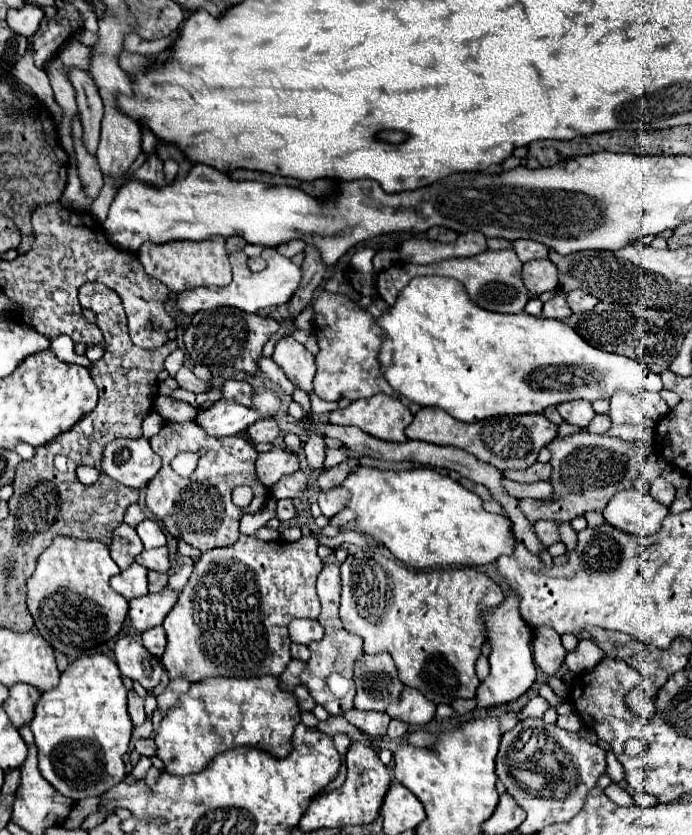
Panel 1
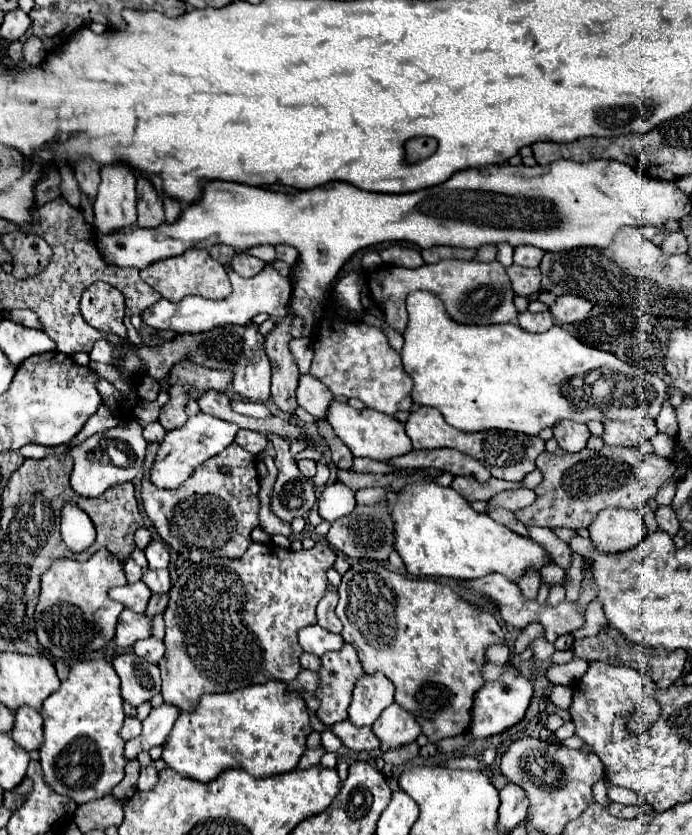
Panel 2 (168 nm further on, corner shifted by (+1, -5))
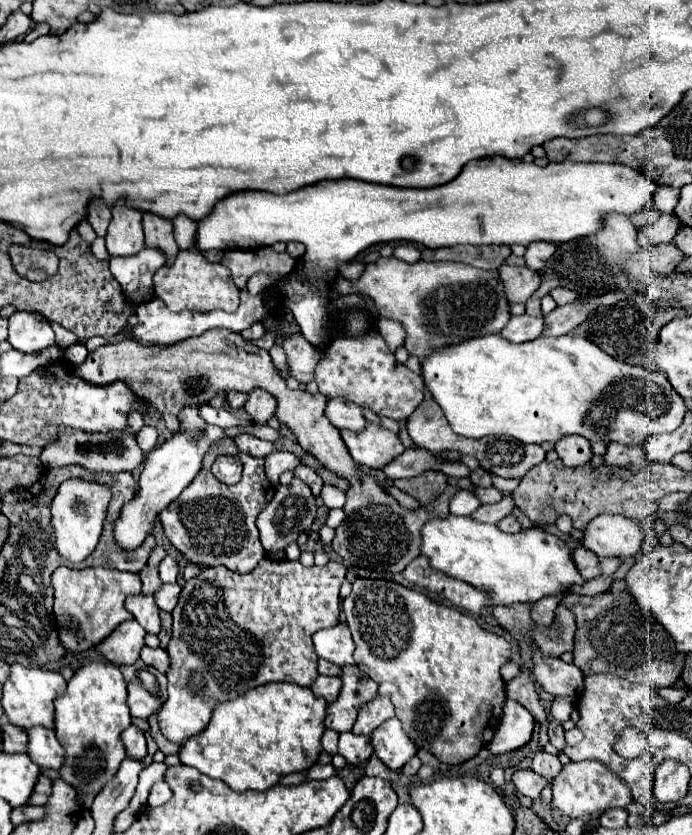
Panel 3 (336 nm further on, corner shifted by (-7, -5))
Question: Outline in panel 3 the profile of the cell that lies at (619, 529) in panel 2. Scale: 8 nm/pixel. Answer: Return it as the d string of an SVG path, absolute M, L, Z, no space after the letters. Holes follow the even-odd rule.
M600 514L584 530L584 546L596 556L636 556L642 542L640 524L622 514Z

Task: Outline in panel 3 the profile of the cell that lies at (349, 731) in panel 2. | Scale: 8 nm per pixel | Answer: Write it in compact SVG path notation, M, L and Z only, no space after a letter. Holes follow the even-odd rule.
M342 732L338 740L338 754L346 758L350 764L364 764L372 756L374 748L370 736L358 736L354 732Z

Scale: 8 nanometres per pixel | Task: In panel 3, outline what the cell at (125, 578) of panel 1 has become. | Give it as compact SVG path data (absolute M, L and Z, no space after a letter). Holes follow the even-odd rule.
M146 594L128 596L126 608L134 614L134 618L142 624L146 632L150 634L160 632L160 618L158 618L158 606L154 602L154 596L146 596Z

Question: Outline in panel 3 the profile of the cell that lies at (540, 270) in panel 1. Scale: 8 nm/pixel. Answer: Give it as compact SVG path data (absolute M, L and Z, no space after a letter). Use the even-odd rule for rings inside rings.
M502 264L498 274L502 276L502 284L510 302L526 302L540 286L540 274L526 266Z

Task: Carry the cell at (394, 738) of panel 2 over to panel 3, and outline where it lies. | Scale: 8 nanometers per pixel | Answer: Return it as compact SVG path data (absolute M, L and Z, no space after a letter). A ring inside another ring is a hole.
M398 718L386 720L372 732L372 746L374 756L378 756L390 770L400 770L418 752Z

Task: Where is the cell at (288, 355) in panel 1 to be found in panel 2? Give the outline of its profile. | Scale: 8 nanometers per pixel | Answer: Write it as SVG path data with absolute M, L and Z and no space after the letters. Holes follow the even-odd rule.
M300 376L296 394L298 394L298 404L318 420L326 418L326 412L334 400L332 392L328 392L328 388L322 386L312 376Z

